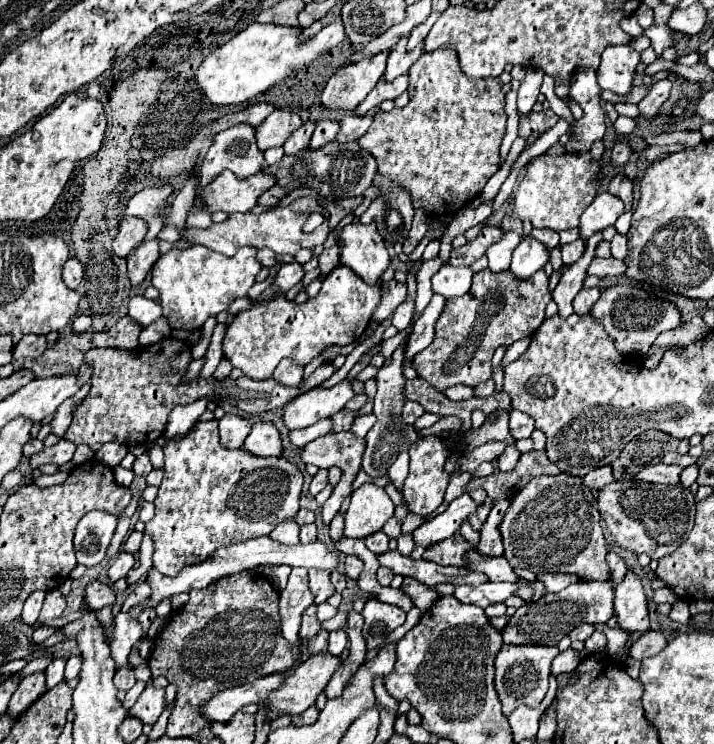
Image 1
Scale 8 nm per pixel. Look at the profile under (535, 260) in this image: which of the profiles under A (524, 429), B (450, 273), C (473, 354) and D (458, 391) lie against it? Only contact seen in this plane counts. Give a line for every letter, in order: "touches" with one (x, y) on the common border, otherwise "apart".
A: apart
B: apart
C: touches (523, 278)
D: apart

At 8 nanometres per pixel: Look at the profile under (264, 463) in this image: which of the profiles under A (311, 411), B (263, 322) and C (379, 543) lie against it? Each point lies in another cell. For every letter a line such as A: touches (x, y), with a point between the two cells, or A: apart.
A: apart
B: apart
C: apart

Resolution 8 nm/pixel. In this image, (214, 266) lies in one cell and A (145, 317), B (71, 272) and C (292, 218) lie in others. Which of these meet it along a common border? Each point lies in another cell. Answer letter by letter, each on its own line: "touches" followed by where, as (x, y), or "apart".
A: touches (161, 307)
B: apart
C: touches (222, 252)

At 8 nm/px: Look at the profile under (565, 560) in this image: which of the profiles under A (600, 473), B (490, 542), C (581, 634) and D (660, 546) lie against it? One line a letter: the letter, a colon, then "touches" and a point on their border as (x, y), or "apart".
A: touches (584, 483)
B: touches (499, 530)
C: apart
D: touches (598, 509)

